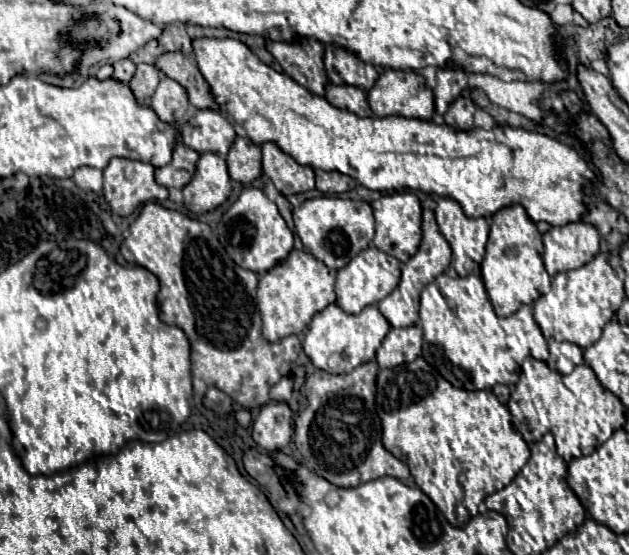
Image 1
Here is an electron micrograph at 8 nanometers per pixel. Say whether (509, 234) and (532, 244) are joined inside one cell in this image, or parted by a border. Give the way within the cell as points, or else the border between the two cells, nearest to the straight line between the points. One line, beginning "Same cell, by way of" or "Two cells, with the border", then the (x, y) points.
Same cell, by way of (521, 238)

